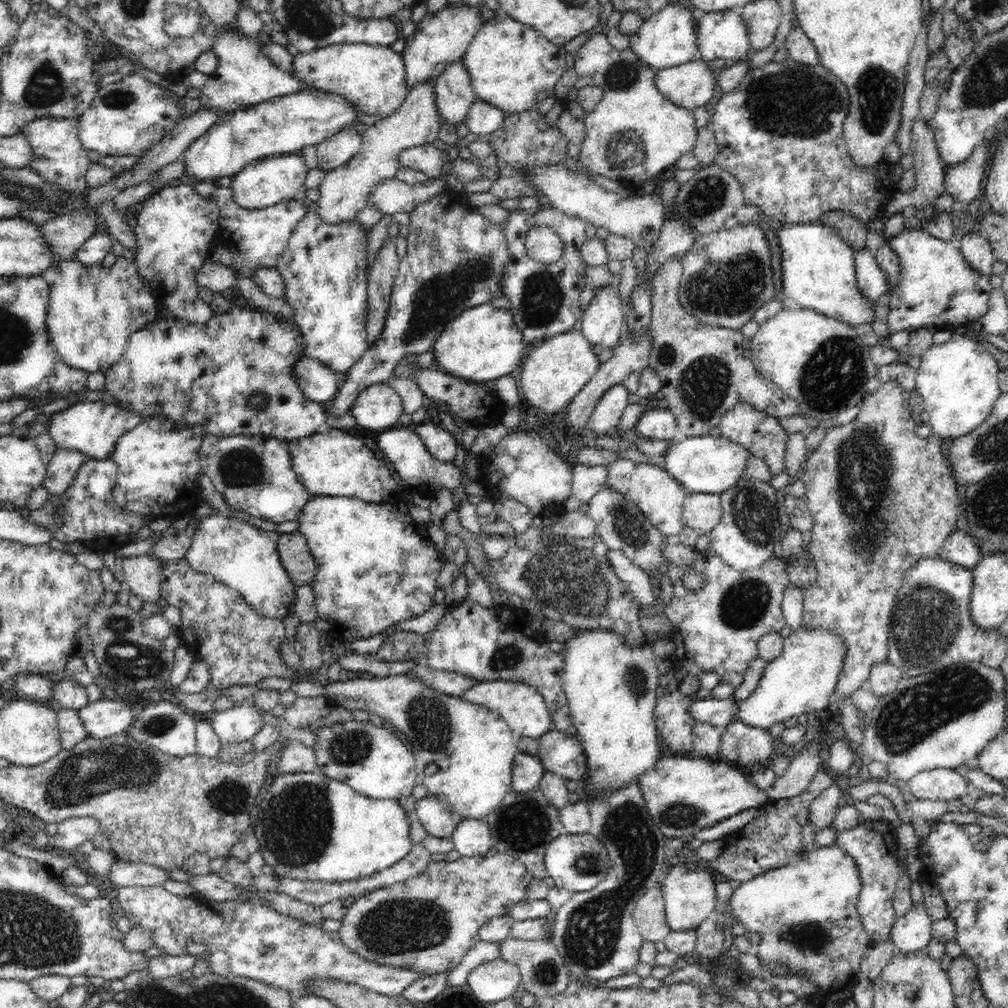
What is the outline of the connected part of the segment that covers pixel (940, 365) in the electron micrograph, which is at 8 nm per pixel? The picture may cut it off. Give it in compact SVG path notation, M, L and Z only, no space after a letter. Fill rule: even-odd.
M968 336L954 337L932 345L921 356L915 376L915 389L930 419L932 434L941 440L958 438L973 431L991 413L996 399L1003 393L999 387L1000 366L982 342Z

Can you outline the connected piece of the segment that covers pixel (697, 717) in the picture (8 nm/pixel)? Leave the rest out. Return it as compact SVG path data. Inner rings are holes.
M698 699L689 704L688 715L690 715L696 723L726 728L726 726L736 721L736 714L738 714L737 702L738 701L734 701L734 699Z

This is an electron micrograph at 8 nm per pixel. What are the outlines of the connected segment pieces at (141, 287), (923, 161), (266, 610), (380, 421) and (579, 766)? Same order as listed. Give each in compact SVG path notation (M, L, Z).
M117 257L112 266L86 266L78 261L63 261L50 285L46 314L52 349L68 365L80 370L106 373L120 360L129 336L158 320L160 305L152 290L138 275L136 263Z
M917 120L912 126L912 139L910 152L914 158L914 173L916 173L916 186L914 190L910 192L897 191L890 202L884 209L884 213L887 217L895 215L896 213L902 212L903 208L914 207L919 214L929 213L934 209L935 203L938 198L945 193L944 182L946 174L946 165L938 153L937 144L935 141L935 134L932 127L925 122L925 120Z
M212 513L210 516L199 519L194 529L191 545L185 554L185 561L196 572L210 575L218 582L228 585L238 591L248 606L258 611L261 615L282 620L284 616L292 616L294 597L297 587L291 583L284 567L282 566L277 542L277 531L262 530L250 525L236 517L226 517L222 513Z
M387 382L362 389L349 412L358 426L376 432L398 426L398 418L404 413L400 395Z
M556 729L542 735L538 757L545 770L558 774L566 780L582 783L588 770L586 753L582 743L574 735L566 735Z

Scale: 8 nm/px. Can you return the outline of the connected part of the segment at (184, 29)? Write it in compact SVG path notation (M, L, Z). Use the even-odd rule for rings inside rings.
M168 3L163 10L164 32L171 38L186 38L198 30L200 13L176 3Z

